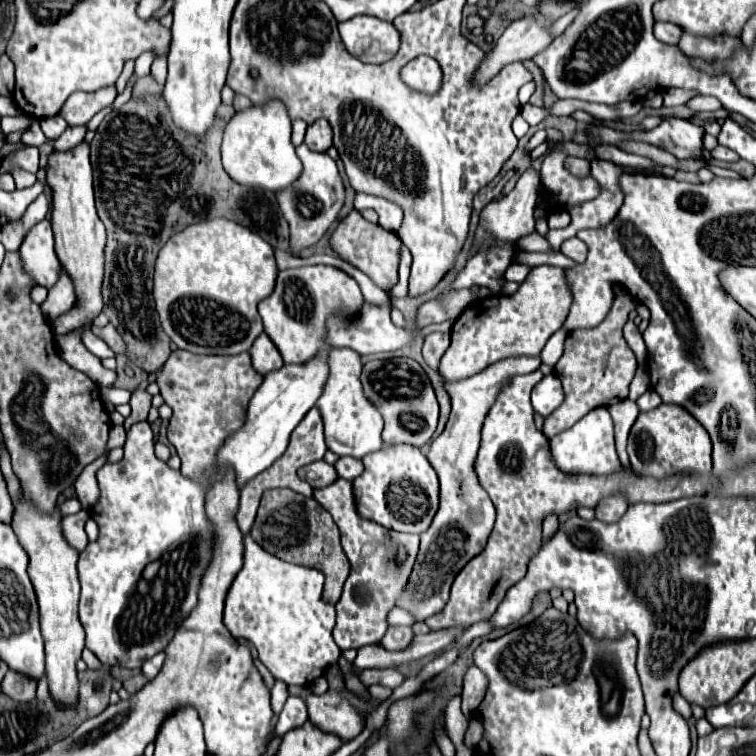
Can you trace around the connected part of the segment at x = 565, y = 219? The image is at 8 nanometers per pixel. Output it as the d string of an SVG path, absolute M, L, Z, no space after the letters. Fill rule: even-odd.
M556 211L556 213L548 215L548 227L550 229L562 229L562 227L568 227L568 223L570 223L568 211Z

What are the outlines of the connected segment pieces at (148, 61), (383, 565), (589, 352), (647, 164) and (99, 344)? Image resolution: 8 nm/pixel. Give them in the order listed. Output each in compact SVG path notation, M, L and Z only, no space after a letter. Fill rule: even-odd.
M152 51L142 53L142 55L136 59L136 69L134 69L136 75L146 75L146 73L150 73L152 61L154 61L154 53L152 53Z
M338 479L324 489L314 489L314 499L332 515L334 523L338 525L342 549L350 561L350 575L344 583L342 597L336 603L334 641L342 651L378 643L388 629L386 615L394 607L394 601L404 589L404 583L408 581L408 575L416 561L420 537L390 531L386 527L380 527L378 523L362 519L356 513L350 481ZM402 549L404 553L400 553Z
M617 295L610 309L610 317L604 321L608 331L600 333L610 337L566 337L564 353L554 365L554 373L562 381L564 403L544 419L542 433L548 439L570 429L592 409L608 407L628 397L628 385L636 373L636 357L632 355L632 351L628 351L628 343L624 343L622 327L628 321L628 313L632 309L636 309L636 299L632 299L630 295Z
M603 144L596 147L596 157L601 160L607 160L620 166L630 166L648 169L657 165L650 159L639 155L634 155L620 150L615 145Z
M86 329L86 331L82 333L82 339L84 339L84 345L88 347L88 351L92 351L96 357L100 357L100 359L104 359L104 357L114 357L114 351L112 351L102 339L98 339L90 329Z

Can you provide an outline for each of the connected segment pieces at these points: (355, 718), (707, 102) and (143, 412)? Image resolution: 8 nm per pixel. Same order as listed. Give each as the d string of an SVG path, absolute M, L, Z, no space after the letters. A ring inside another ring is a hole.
M328 679L328 691L324 695L314 695L307 687L289 685L289 695L298 695L306 701L310 721L322 731L340 735L342 739L354 739L362 733L364 721L356 707L344 697L342 679Z
M698 95L694 99L690 99L686 103L694 113L698 111L716 111L716 109L722 109L722 103L718 99L712 99L712 97L704 97L704 95Z
M136 389L136 391L132 393L132 399L130 399L132 415L126 419L124 427L126 427L126 429L130 429L134 423L146 421L148 411L150 411L150 403L152 403L152 395L150 395L146 389Z

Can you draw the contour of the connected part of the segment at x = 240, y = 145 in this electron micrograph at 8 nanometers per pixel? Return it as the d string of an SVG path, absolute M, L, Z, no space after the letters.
M278 99L266 101L264 105L252 105L244 111L236 111L226 123L222 139L222 165L224 171L242 185L262 187L268 191L278 191L290 187L300 175L300 159L296 157L294 145L290 141L290 117Z

